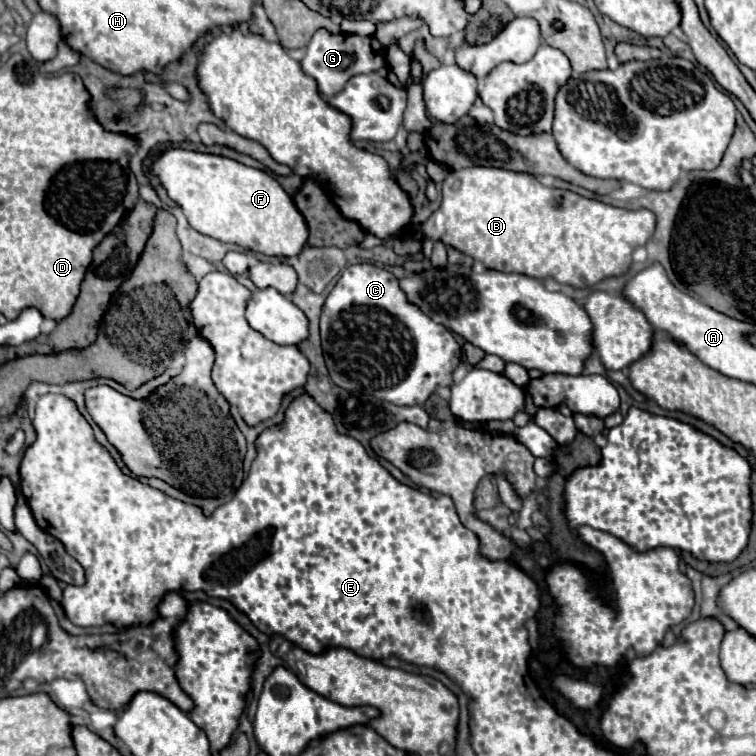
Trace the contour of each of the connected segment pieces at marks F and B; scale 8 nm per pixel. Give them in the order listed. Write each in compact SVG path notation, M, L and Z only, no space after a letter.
M168 149L158 161L152 163L150 169L166 187L170 199L174 199L182 207L188 223L196 231L212 239L218 239L222 243L232 243L268 257L296 257L300 255L300 251L306 247L310 239L308 225L300 215L300 211L296 209L292 197L282 189L282 185L274 177L270 177L260 169L246 167L228 157L196 153L186 149Z
M468 167L448 173L448 179L442 185L440 209L422 223L422 235L432 242L442 241L460 253L474 257L490 271L522 273L534 279L550 277L562 285L590 289L608 277L628 273L634 249L648 243L654 227L656 217L648 209L618 209L572 191L544 187L532 175L520 175L496 167Z

